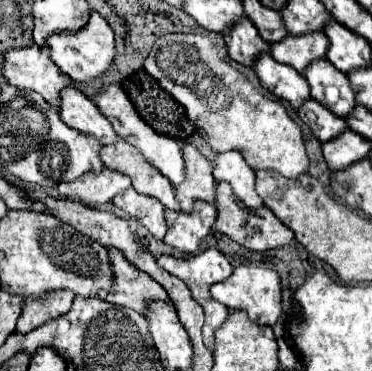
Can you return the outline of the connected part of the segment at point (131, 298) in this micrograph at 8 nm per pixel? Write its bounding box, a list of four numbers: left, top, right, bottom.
[96,248,168,312]

